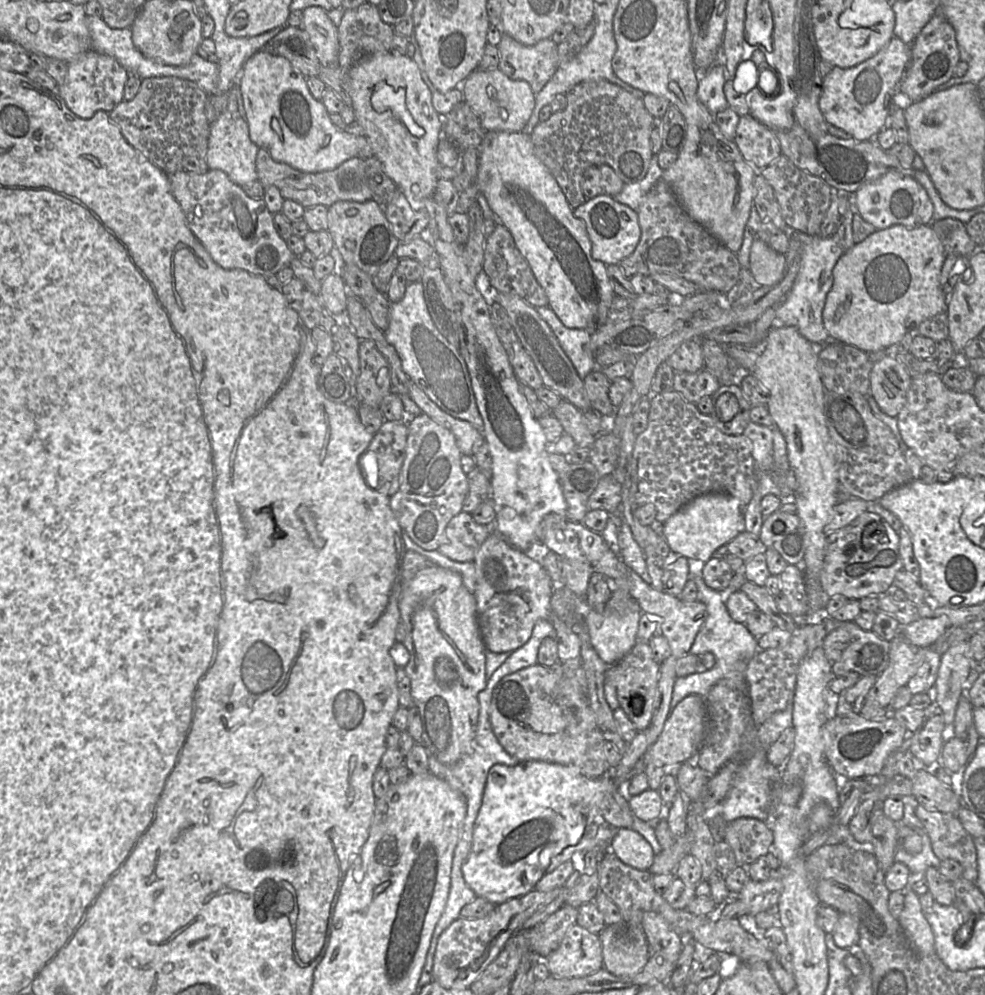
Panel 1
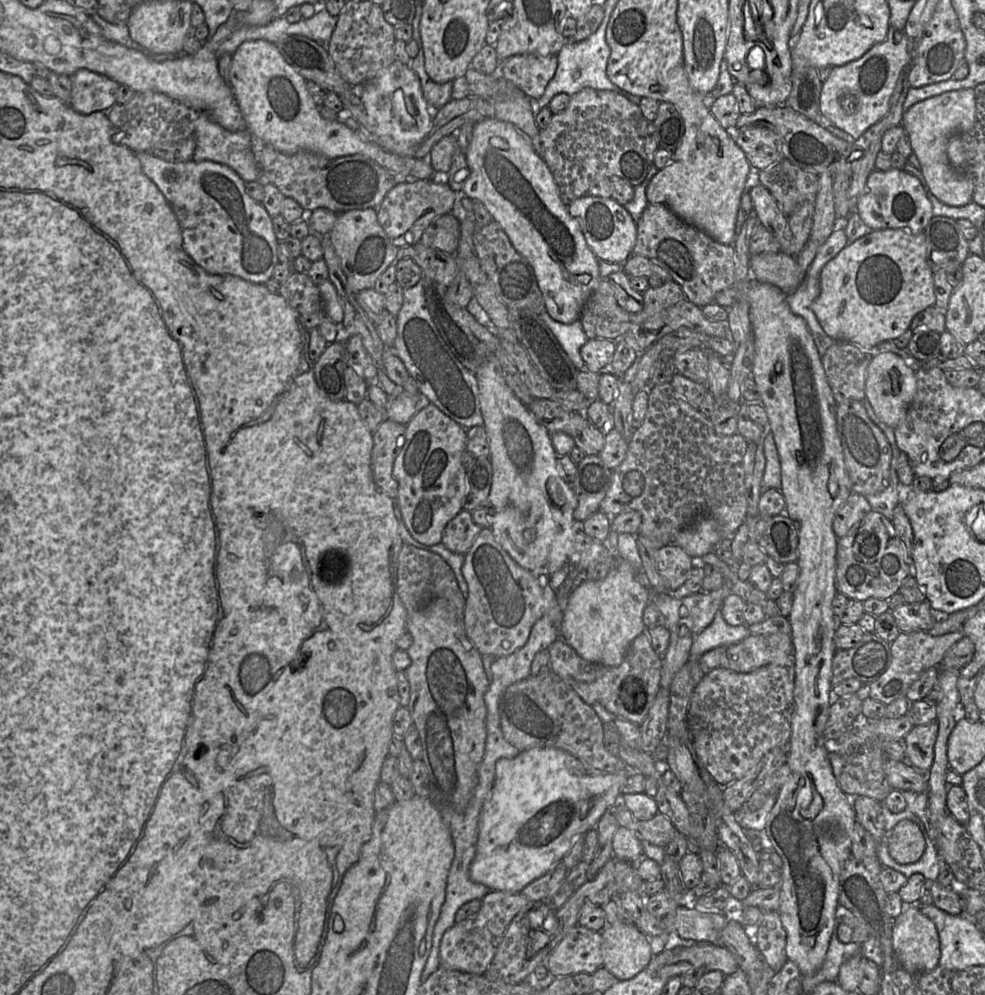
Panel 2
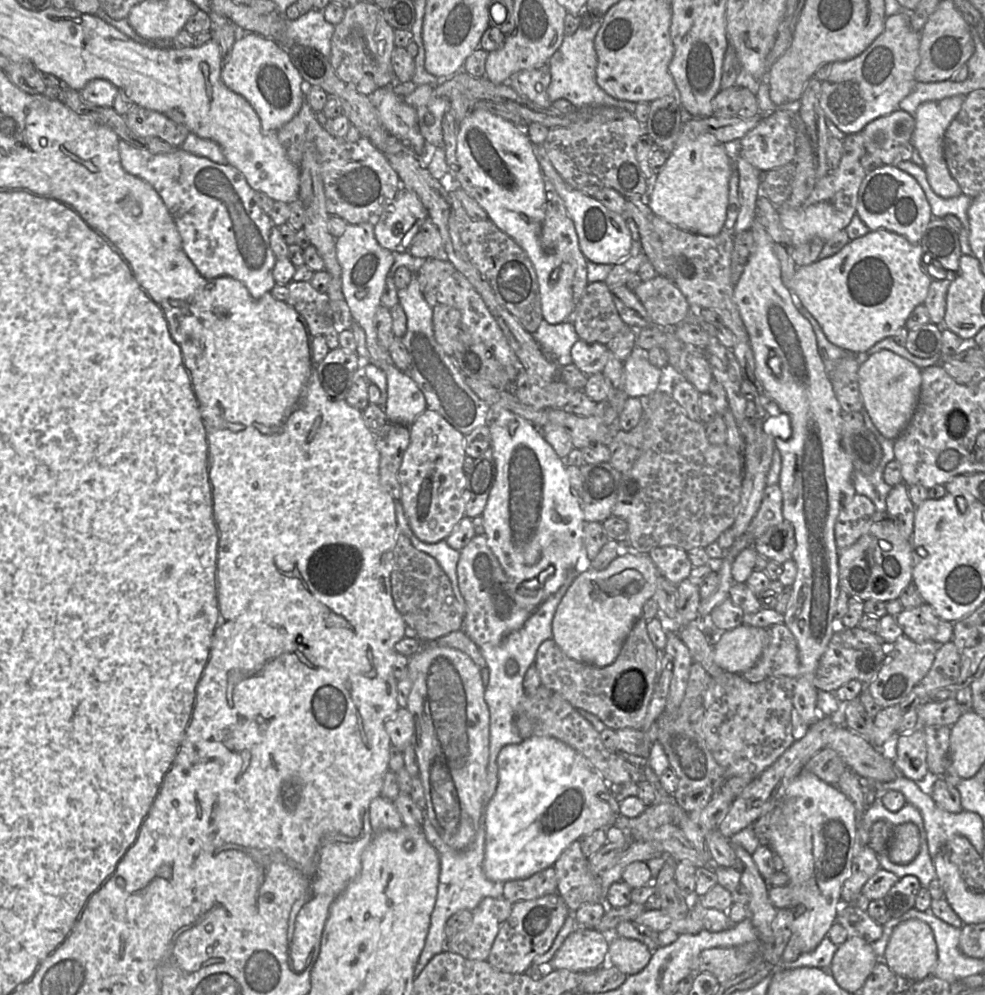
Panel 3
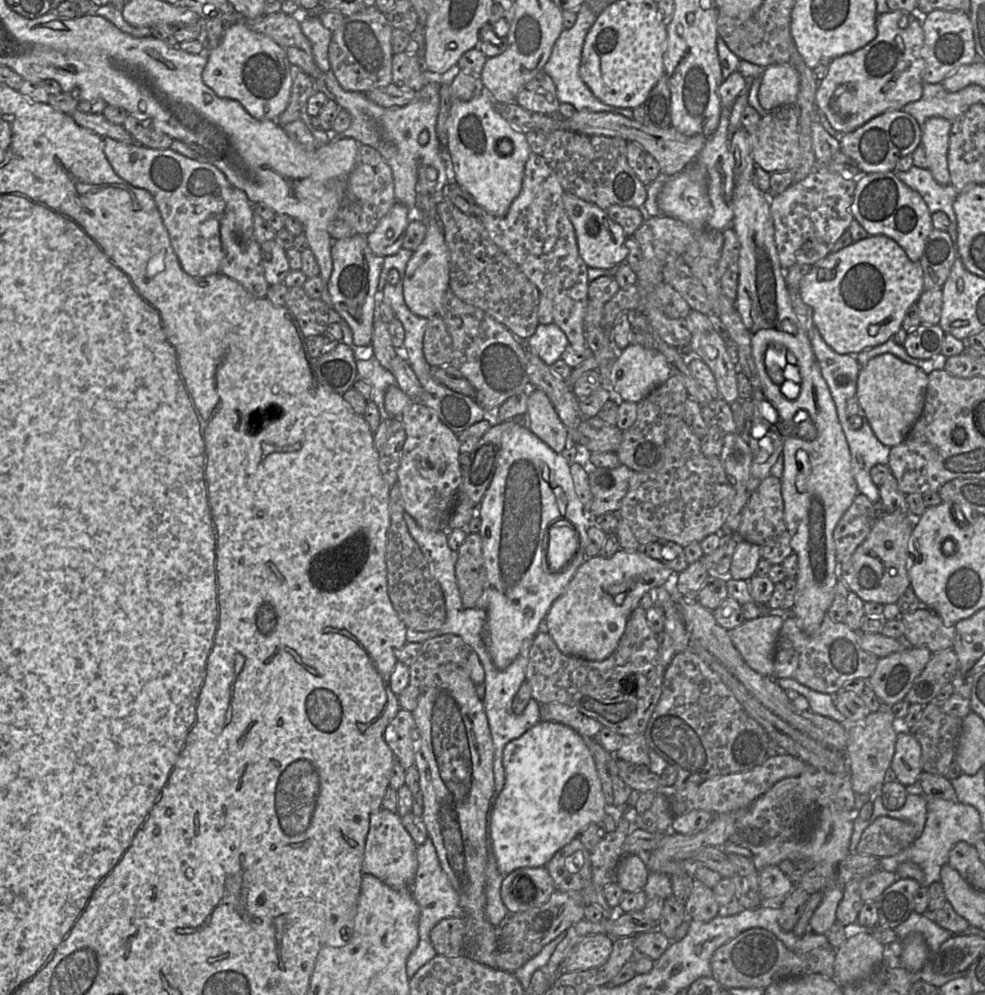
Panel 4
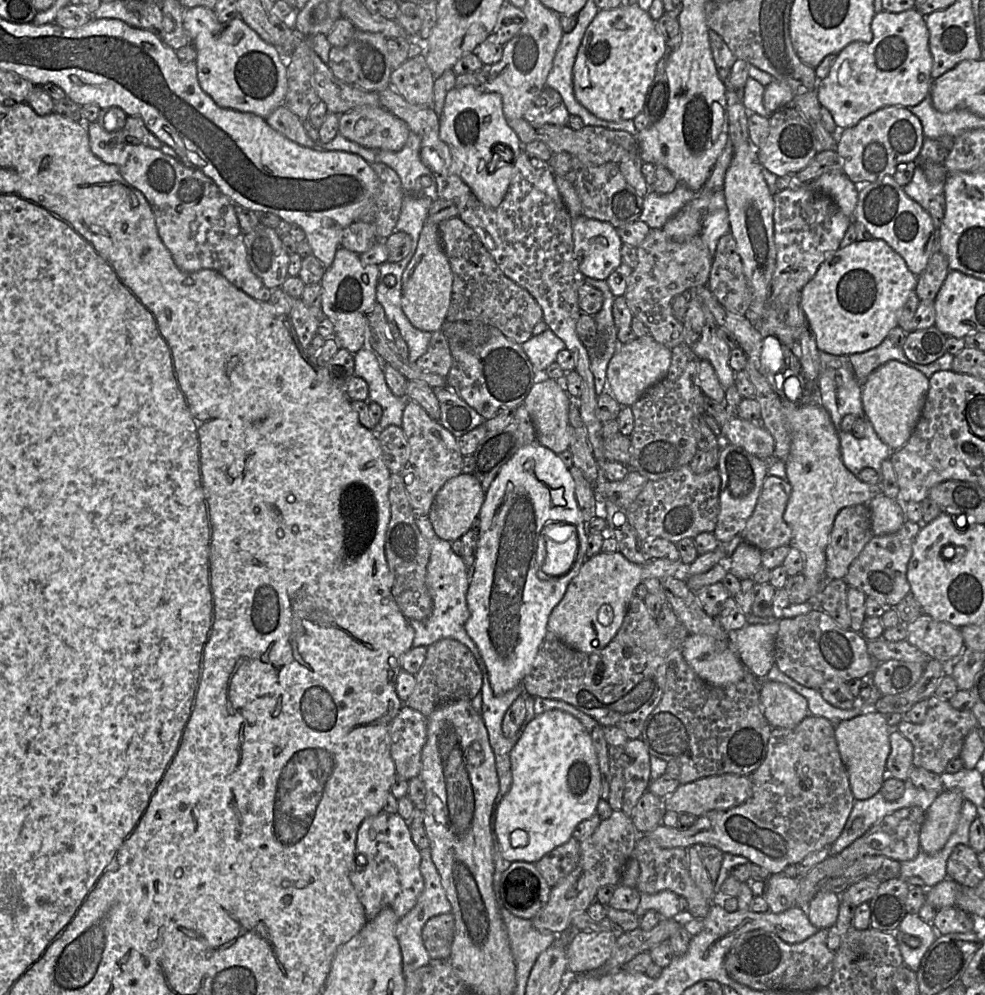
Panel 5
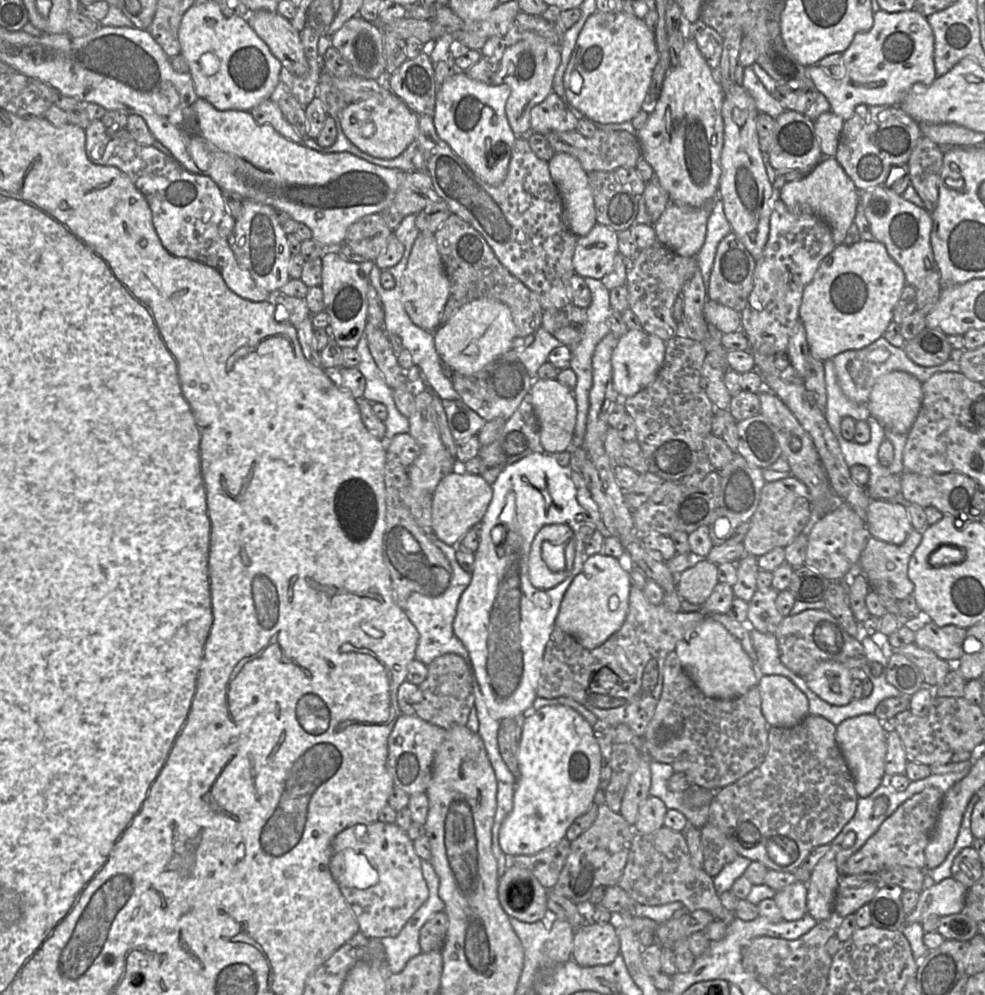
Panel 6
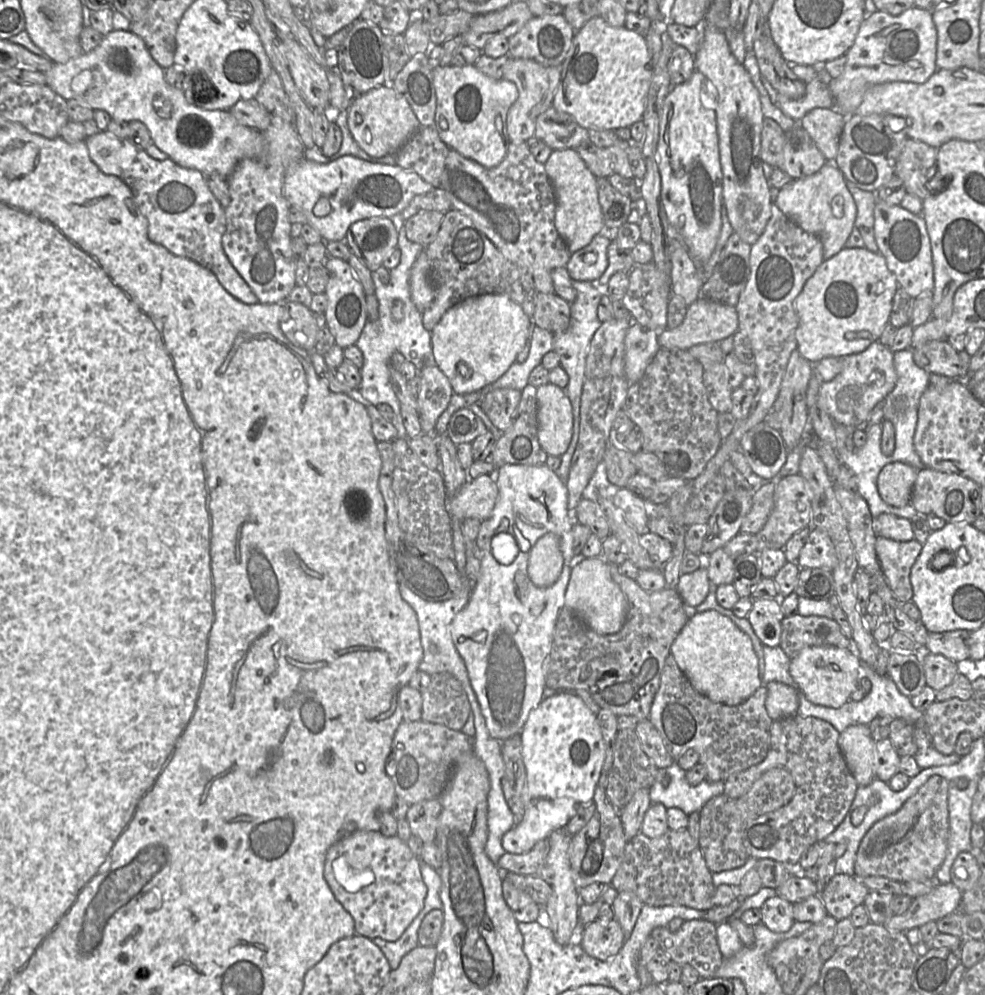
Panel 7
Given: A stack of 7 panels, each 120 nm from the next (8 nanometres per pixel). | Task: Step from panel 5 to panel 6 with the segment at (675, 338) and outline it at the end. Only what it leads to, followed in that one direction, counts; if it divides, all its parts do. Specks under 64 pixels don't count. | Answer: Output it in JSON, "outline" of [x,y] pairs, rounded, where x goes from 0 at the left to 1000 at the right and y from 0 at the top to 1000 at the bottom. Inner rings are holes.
{"outline":[[[669,243],[648,252],[643,269],[637,276],[639,310],[648,319],[653,332],[675,344],[688,337],[688,325],[682,319],[682,309],[694,285],[708,272],[707,258],[690,257]]]}

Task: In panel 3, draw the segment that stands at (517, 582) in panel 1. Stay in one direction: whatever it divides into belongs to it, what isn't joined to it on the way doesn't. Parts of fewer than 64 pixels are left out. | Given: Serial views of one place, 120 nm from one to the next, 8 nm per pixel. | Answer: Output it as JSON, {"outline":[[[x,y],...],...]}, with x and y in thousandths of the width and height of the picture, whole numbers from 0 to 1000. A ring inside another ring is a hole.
{"outline":[[[482,538],[467,553],[464,566],[467,595],[473,605],[469,634],[484,648],[506,648],[515,638],[527,633],[549,608],[549,599],[531,600],[511,574],[505,560],[496,551],[494,540]]]}

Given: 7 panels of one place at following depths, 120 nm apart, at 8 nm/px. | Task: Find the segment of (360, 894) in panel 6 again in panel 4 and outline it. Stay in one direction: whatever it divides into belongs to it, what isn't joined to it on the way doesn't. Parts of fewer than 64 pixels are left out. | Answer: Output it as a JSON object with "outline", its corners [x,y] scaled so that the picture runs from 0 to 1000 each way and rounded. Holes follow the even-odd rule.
{"outline":[[[389,812],[378,817],[370,851],[369,878],[377,878],[399,893],[417,896],[423,872],[423,849],[405,819]]]}

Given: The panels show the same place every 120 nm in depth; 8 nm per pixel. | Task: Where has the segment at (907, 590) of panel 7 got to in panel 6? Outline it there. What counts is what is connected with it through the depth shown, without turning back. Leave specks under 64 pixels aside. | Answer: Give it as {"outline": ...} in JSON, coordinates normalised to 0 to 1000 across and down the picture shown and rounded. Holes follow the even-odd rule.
{"outline":[[[926,532],[919,544],[915,547],[906,547],[894,544],[888,540],[882,540],[873,557],[870,568],[874,576],[879,580],[884,590],[893,590],[894,594],[910,603],[918,602],[925,598],[928,588],[922,581],[923,564],[936,543],[936,536]]]}

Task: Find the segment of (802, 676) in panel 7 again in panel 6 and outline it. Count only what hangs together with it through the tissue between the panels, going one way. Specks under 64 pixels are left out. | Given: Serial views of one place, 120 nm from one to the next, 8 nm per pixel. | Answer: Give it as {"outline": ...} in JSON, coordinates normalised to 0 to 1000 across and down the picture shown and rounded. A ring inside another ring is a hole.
{"outline":[[[851,665],[830,667],[818,680],[820,690],[838,706],[858,710],[866,703],[864,686],[866,676]]]}

